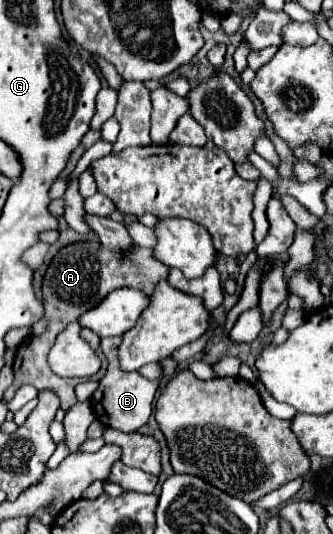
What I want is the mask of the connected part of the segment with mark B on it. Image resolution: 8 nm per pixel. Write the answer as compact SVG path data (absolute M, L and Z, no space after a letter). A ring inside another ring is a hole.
M121 337L103 339L101 347L109 359L109 371L99 381L99 389L91 397L91 409L105 427L115 427L119 431L130 433L147 423L151 415L151 403L155 399L155 391L159 389L159 381L149 381L141 373L125 373L119 367L119 357L117 357L119 345L121 345Z

